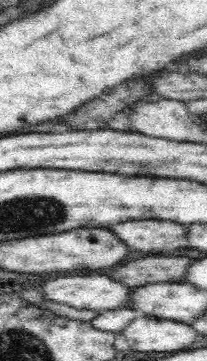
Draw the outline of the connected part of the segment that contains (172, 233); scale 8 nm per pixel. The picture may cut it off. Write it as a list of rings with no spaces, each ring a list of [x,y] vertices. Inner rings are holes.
[[[139,219],[108,227],[127,247],[143,253],[169,255],[175,249],[188,247],[186,227],[166,219]]]

